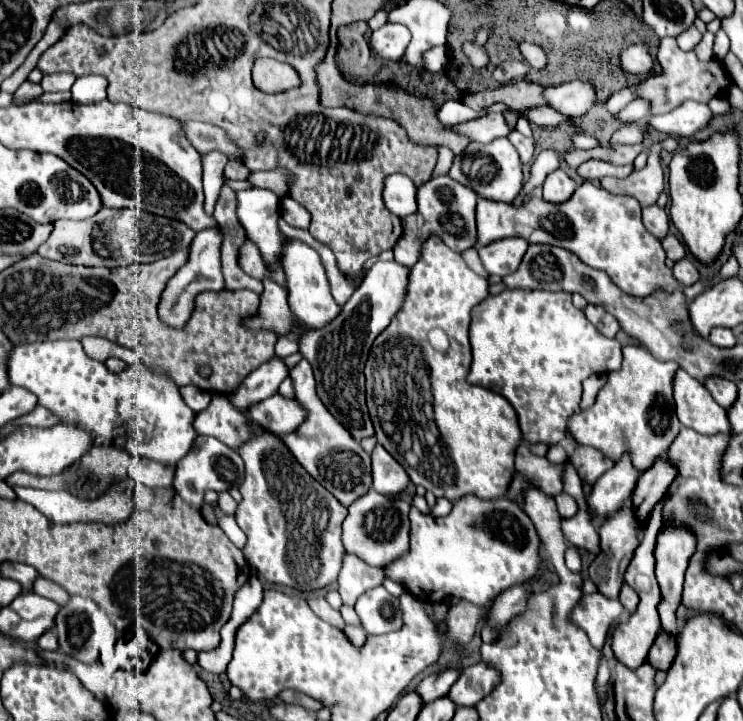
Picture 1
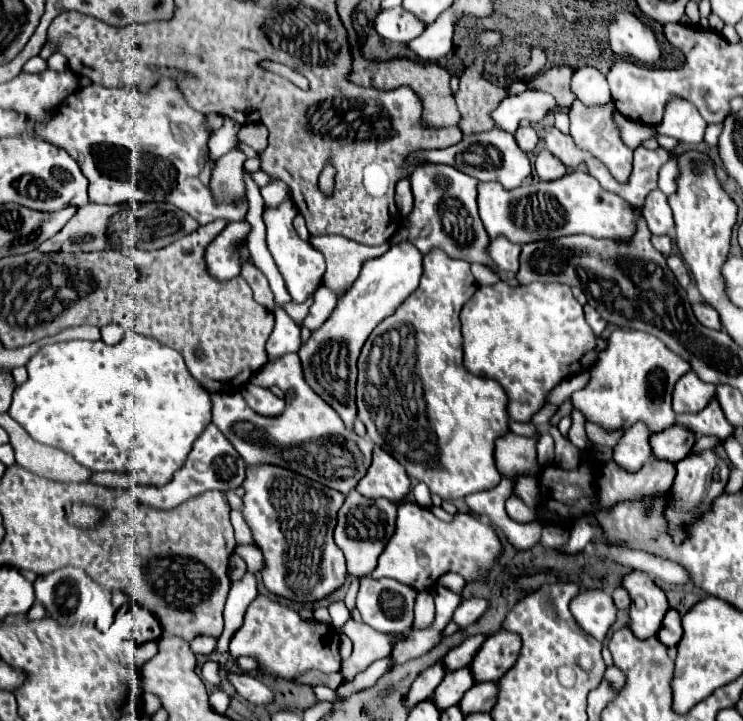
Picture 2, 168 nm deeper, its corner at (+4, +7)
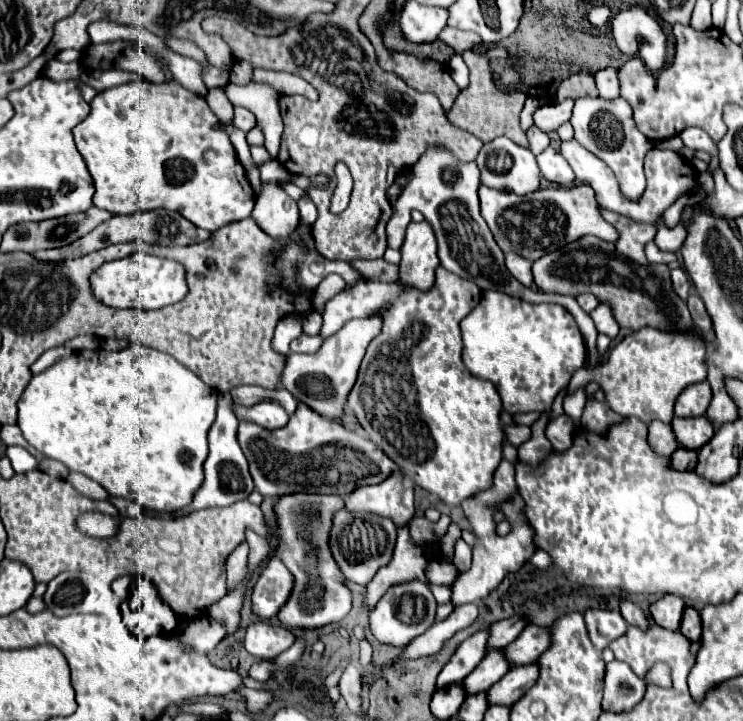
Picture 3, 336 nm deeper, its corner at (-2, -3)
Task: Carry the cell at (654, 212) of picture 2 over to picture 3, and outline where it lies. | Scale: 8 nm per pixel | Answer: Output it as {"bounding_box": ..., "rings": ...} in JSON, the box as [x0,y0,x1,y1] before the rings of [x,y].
{"bounding_box":[654,222,686,252],"rings":[[[656,222],[656,238],[654,242],[658,244],[658,248],[666,250],[666,252],[678,252],[684,244],[684,238],[686,238],[686,230],[678,224],[676,228],[666,228],[662,222]]]}

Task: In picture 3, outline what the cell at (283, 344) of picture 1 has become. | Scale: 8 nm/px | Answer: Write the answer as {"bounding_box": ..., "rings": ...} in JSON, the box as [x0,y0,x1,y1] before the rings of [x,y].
{"bounding_box":[322,266,506,506],"rings":[[[440,266],[430,290],[406,290],[400,282],[358,282],[328,300],[322,314],[322,338],[332,336],[352,319],[380,314],[382,330],[368,346],[366,360],[360,364],[358,380],[348,394],[346,406],[356,414],[370,440],[394,458],[414,484],[442,498],[450,506],[458,506],[468,496],[492,486],[492,476],[502,460],[502,444],[506,440],[500,422],[500,394],[492,382],[474,378],[462,364],[462,338],[458,324],[468,312],[472,312],[480,298],[482,290],[474,286],[474,282],[468,282]]]}

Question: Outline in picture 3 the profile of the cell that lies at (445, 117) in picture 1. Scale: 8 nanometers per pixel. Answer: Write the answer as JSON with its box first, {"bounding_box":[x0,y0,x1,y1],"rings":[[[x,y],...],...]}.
{"bounding_box":[448,54,468,88],"rings":[[[454,54],[454,56],[450,58],[448,66],[450,66],[450,72],[452,72],[454,82],[456,82],[460,88],[468,86],[468,66],[466,66],[466,62],[462,60],[462,54]]]}

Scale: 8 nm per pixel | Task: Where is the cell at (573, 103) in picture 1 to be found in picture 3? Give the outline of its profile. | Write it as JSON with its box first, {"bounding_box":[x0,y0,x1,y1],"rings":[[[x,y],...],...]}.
{"bounding_box":[594,68,620,98],"rings":[[[602,68],[594,74],[596,86],[600,92],[600,98],[616,98],[620,94],[620,82],[618,82],[618,68]]]}

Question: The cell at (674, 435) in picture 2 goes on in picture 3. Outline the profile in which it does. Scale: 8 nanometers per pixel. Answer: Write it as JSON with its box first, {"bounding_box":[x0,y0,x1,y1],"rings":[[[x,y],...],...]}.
{"bounding_box":[672,416,714,450],"rings":[[[706,416],[674,418],[672,428],[680,446],[690,450],[700,450],[700,446],[704,446],[714,436],[714,426]]]}

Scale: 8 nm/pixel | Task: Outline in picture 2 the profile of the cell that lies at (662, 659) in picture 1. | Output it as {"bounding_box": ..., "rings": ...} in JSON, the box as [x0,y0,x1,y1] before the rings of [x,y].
{"bounding_box":[658,610,682,648],"rings":[[[668,610],[666,616],[664,616],[664,622],[662,622],[662,628],[658,630],[658,640],[670,648],[670,646],[676,646],[682,638],[682,624],[680,624],[680,614],[676,610]]]}

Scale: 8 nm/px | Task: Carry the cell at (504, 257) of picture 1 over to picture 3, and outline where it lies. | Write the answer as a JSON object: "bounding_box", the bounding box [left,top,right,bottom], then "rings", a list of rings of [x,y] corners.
{"bounding_box":[506,254,532,286],"rings":[[[506,254],[506,268],[510,270],[510,274],[524,286],[532,286],[532,274],[530,274],[530,266],[532,262],[518,256],[518,254]]]}

